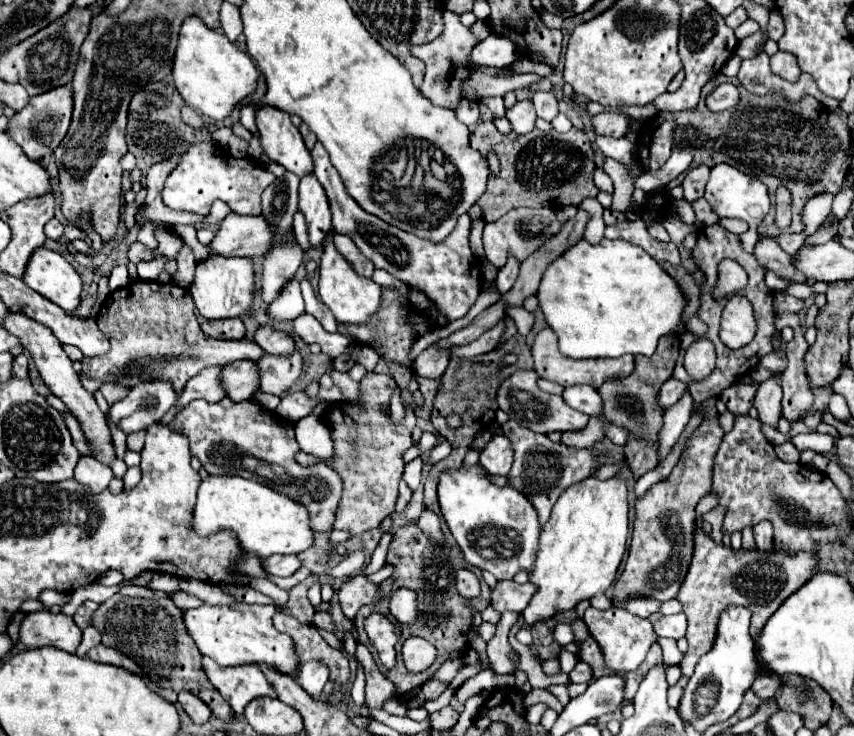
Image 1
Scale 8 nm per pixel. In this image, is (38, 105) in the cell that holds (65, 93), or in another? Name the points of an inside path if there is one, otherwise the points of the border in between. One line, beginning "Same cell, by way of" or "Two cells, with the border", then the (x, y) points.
Same cell, by way of (51, 98)

